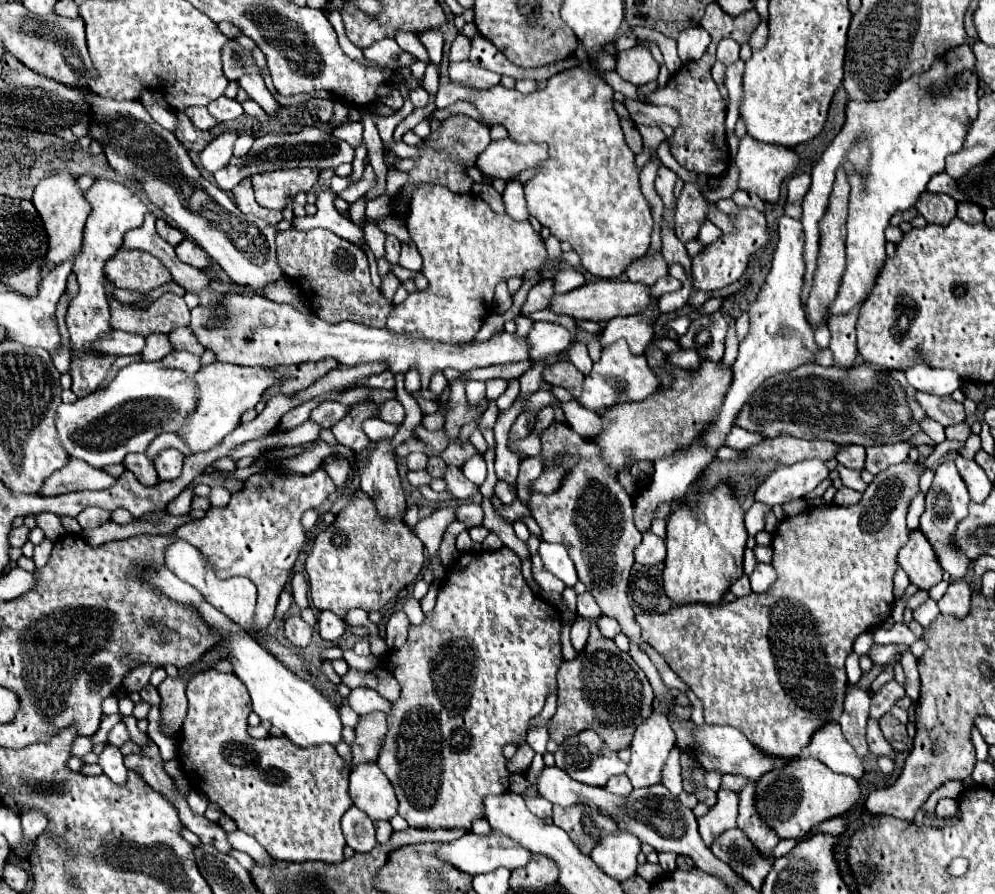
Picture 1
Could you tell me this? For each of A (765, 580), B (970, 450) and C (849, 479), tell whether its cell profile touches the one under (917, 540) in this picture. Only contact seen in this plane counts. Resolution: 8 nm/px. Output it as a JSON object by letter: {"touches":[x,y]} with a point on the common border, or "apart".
{"A":"apart","B":"apart","C":"apart"}

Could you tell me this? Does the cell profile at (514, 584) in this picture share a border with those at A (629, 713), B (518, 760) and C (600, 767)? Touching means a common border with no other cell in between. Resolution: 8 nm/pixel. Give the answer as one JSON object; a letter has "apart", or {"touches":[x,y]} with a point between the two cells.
{"A":{"touches":[556,678]},"B":{"touches":[507,767]},"C":"apart"}

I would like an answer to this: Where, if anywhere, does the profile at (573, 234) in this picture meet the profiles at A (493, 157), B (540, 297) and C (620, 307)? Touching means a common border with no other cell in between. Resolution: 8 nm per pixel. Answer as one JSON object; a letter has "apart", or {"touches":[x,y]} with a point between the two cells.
{"A":{"touches":[535,142]},"B":"apart","C":{"touches":[607,278]}}

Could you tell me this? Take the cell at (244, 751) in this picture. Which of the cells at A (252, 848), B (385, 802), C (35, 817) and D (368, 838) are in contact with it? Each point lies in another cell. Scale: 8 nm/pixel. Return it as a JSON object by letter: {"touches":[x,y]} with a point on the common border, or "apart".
{"A":{"touches":[256,841]},"B":{"touches":[348,790]},"C":"apart","D":{"touches":[340,824]}}

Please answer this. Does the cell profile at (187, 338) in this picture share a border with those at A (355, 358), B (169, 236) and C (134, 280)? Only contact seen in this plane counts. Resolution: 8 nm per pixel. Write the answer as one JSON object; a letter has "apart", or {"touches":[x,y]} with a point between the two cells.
{"A":{"touches":[196,338]},"B":"apart","C":"apart"}

